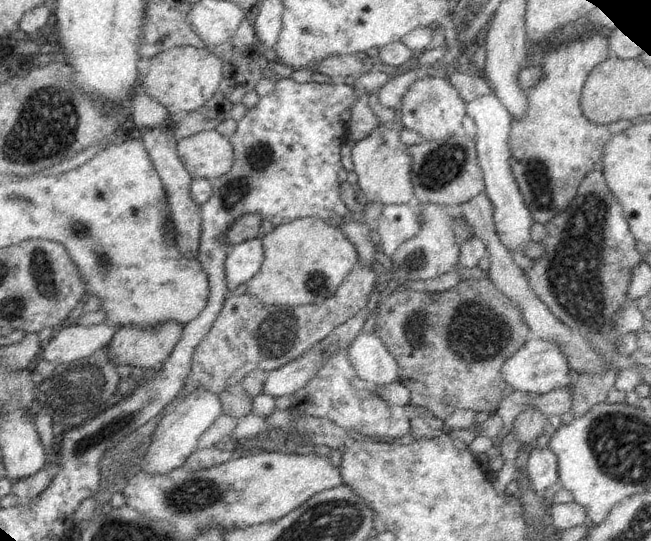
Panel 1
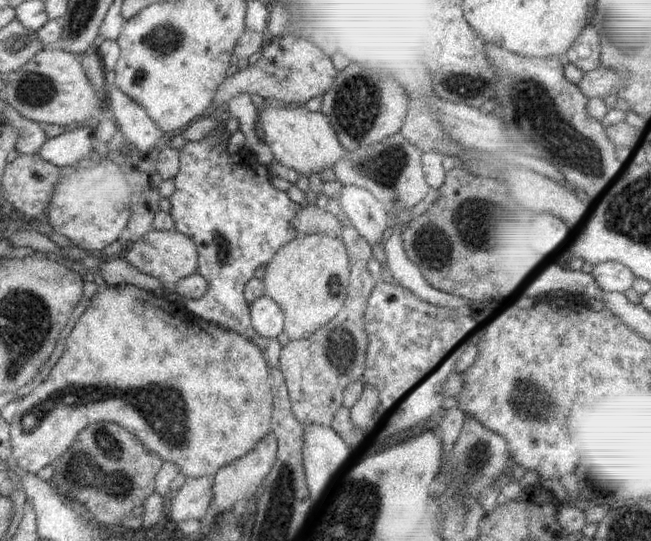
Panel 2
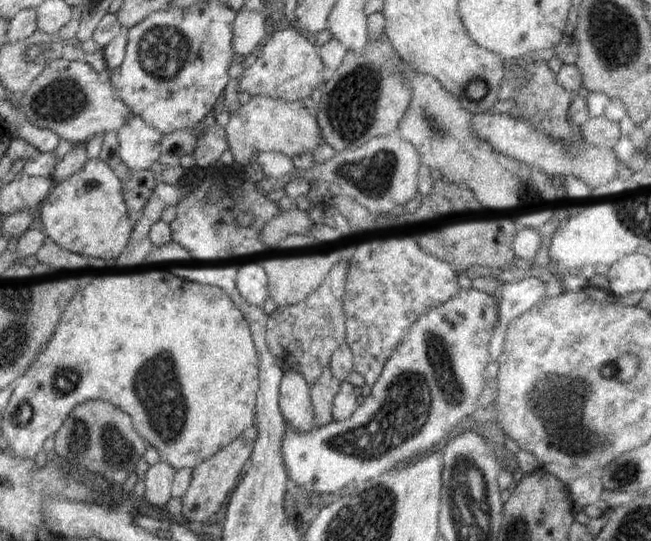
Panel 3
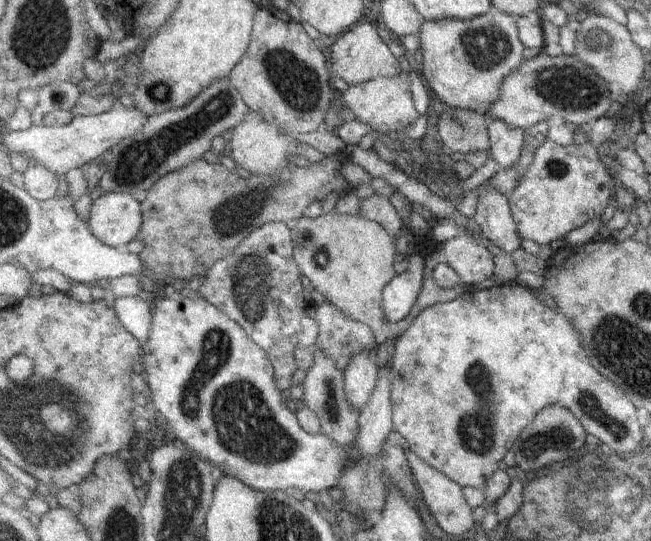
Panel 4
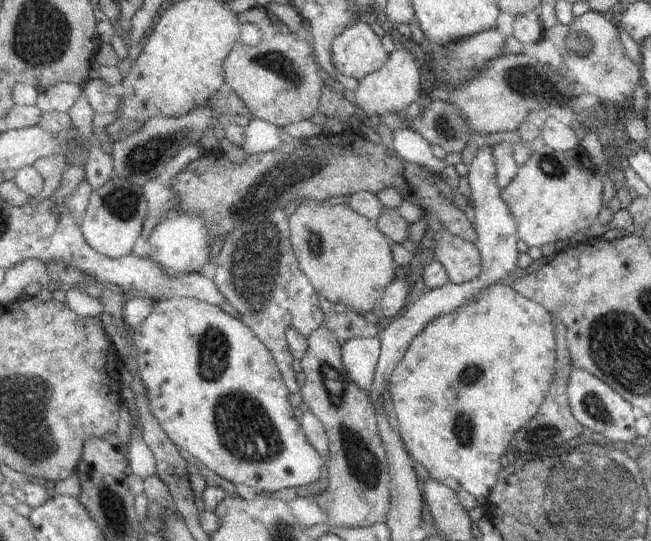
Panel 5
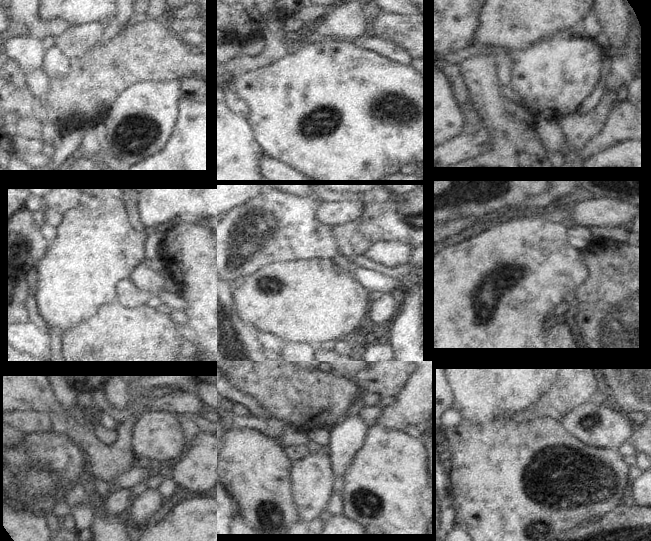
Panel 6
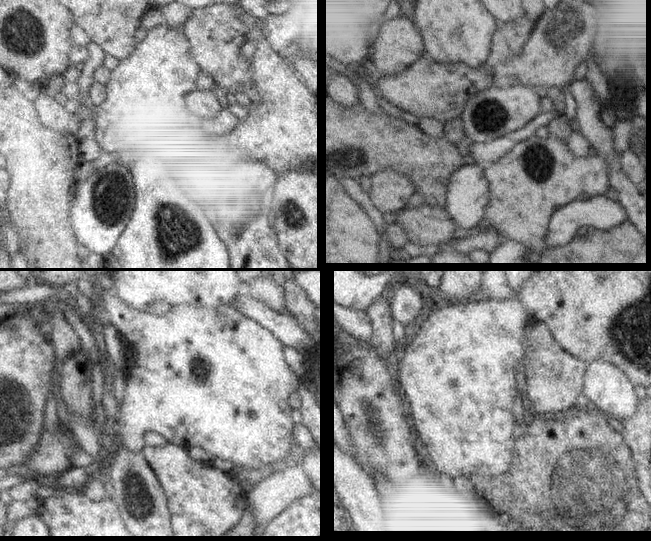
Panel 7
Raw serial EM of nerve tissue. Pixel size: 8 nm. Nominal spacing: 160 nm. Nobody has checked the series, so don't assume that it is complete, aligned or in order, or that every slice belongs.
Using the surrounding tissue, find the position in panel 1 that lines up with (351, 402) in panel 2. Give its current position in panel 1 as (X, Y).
(259, 375)

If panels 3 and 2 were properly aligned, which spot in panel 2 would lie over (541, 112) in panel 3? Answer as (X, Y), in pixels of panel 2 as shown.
(548, 110)

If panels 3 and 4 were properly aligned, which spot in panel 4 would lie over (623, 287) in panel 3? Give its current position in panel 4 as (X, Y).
(26, 298)

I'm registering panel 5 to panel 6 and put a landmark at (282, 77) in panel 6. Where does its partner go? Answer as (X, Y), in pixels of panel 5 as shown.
(150, 357)

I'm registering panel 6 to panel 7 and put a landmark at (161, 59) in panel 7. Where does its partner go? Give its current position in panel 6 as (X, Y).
(72, 273)

